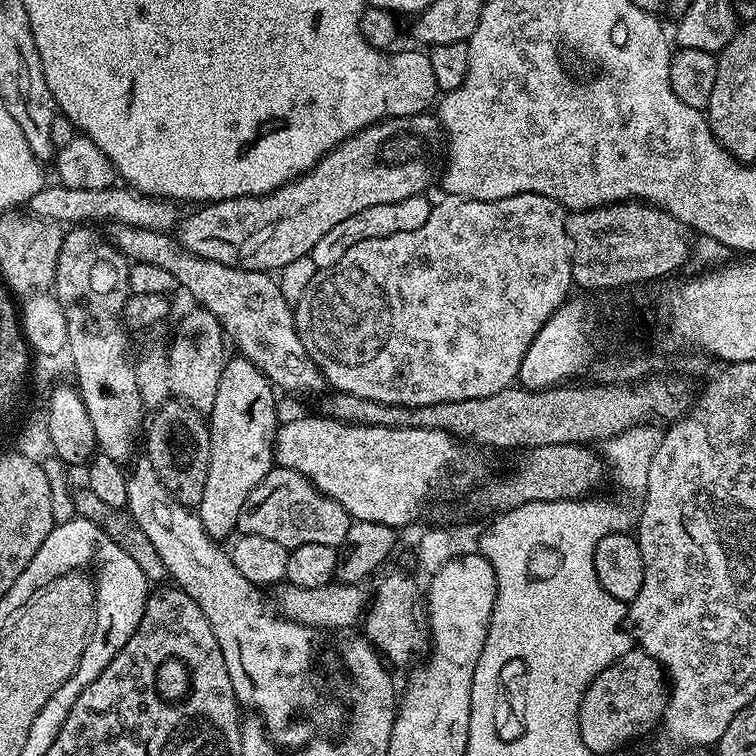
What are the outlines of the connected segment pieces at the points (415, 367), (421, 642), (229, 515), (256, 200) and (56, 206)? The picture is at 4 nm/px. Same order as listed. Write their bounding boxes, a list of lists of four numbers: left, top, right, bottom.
[[294,194,573,408],[362,572,430,665],[198,355,277,542],[178,114,442,273],[30,182,178,233]]

